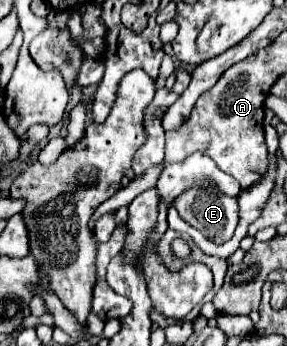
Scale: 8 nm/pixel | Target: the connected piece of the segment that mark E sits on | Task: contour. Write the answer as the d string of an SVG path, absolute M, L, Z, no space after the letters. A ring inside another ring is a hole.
M207 180L203 186L193 186L189 192L183 192L179 198L175 198L173 206L187 224L197 228L215 244L227 242L239 222L237 198L219 194L211 180Z

